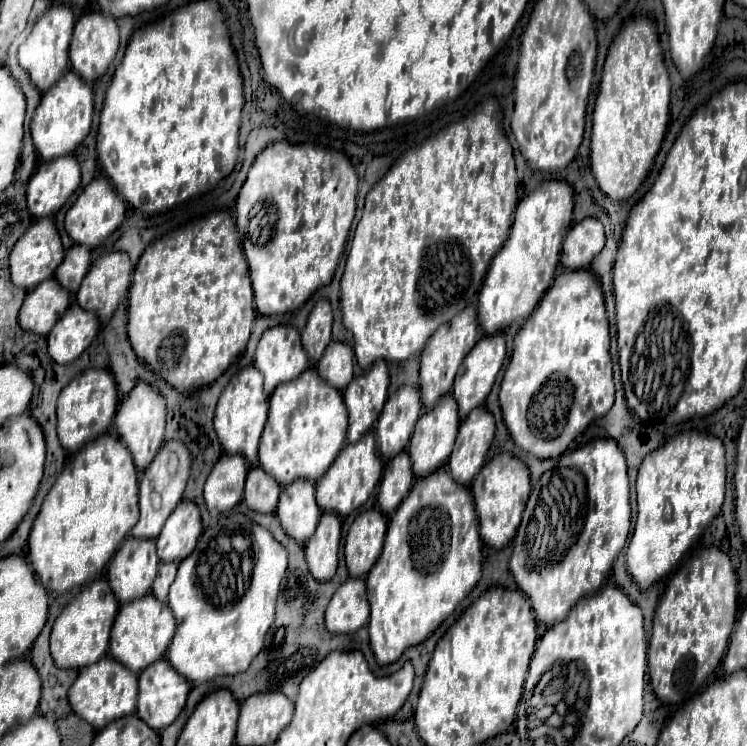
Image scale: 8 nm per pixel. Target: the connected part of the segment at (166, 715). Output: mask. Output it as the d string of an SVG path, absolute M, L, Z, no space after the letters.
M165 658L149 664L149 668L145 668L139 674L139 700L137 700L137 714L141 716L141 720L145 720L145 724L149 724L149 728L153 730L163 730L167 728L183 710L187 696L189 696L191 684L189 680L185 680L185 676L181 676Z

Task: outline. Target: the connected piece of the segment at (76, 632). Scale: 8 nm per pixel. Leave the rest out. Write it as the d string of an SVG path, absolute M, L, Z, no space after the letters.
M105 578L87 584L57 616L51 630L51 656L59 668L85 668L107 654L109 630L117 614L117 598Z

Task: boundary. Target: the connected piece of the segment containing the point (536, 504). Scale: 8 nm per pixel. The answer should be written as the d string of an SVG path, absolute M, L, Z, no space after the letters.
M599 438L588 444L580 446L577 450L573 450L569 456L563 456L555 468L547 470L539 482L533 486L531 490L531 496L527 500L527 506L525 506L525 512L523 512L523 520L521 520L521 526L517 530L517 536L515 536L515 542L513 542L513 556L511 556L511 572L515 576L515 582L519 586L519 590L531 600L531 606L537 614L537 620L551 626L551 624L557 624L561 620L567 618L567 612L571 610L571 606L583 598L583 596L591 596L599 590L599 586L603 584L603 580L607 578L607 574L611 572L613 568L613 562L619 554L619 550L623 548L627 536L629 536L629 526L631 526L631 508L629 508L629 480L627 480L627 461L626 456L621 450L621 446L617 444L617 440L613 438Z

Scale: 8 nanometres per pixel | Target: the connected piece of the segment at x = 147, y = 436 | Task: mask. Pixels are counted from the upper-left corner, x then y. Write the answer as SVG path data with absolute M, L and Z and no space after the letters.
M139 380L133 386L133 392L129 392L129 396L125 396L123 402L119 404L119 410L117 410L117 416L115 416L115 426L117 426L121 440L129 446L139 472L145 470L145 466L153 460L155 452L163 444L165 418L167 418L165 396L161 396L161 392L157 392L157 388L153 388L153 384L145 384L143 380Z

